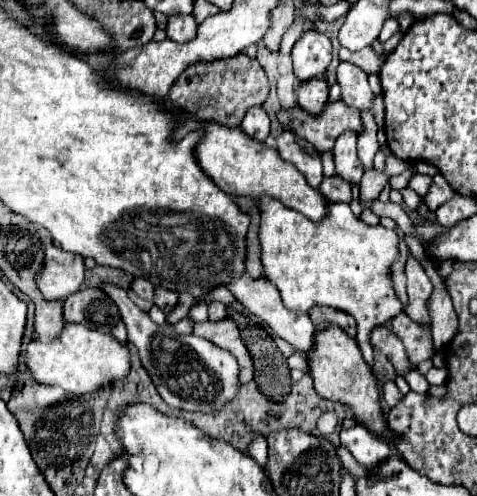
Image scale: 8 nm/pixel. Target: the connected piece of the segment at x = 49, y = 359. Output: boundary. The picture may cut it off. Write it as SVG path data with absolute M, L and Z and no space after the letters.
M67 324L57 342L31 342L27 346L25 362L37 382L59 386L71 394L95 392L105 384L123 380L131 370L131 354L125 344L115 340L111 334L101 334L81 324Z

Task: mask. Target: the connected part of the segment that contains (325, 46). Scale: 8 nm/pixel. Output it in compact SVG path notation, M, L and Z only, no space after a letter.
M307 30L293 46L293 70L295 76L305 82L315 76L323 76L331 64L331 40L319 30Z

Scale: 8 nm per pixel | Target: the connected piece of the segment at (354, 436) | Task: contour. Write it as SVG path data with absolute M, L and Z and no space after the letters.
M363 426L341 430L341 444L367 470L377 468L387 456L391 456L391 448L385 442L381 442L377 436L369 434L369 430L365 430Z

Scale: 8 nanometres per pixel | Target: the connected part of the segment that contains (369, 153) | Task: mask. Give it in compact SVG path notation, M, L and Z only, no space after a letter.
M365 114L363 120L363 132L359 134L359 158L365 166L365 170L371 170L373 167L373 156L379 150L379 142L377 142L377 126L373 122L373 118L369 118L369 114Z

